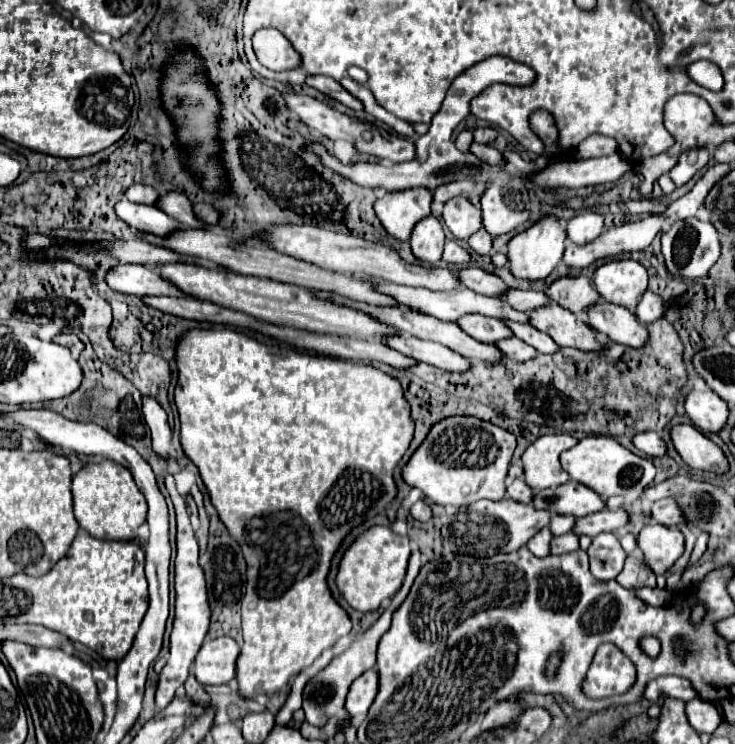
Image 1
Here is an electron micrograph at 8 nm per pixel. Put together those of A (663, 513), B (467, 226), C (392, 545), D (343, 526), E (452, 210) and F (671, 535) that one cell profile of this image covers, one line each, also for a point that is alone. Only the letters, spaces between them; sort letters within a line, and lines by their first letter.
A
B E
C
D
F

